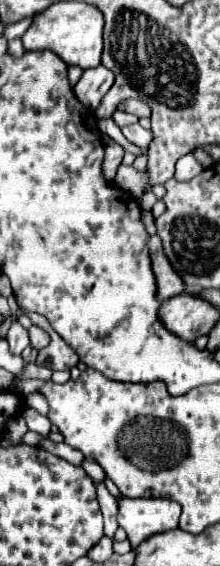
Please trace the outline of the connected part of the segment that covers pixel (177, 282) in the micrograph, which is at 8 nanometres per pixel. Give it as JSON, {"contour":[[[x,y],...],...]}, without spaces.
{"contour":[[[152,235],[148,247],[152,253],[152,269],[158,283],[158,301],[166,301],[174,295],[180,295],[186,289],[186,285],[182,283],[180,275],[170,267],[170,261],[162,251],[162,239],[158,239],[158,235]]]}

